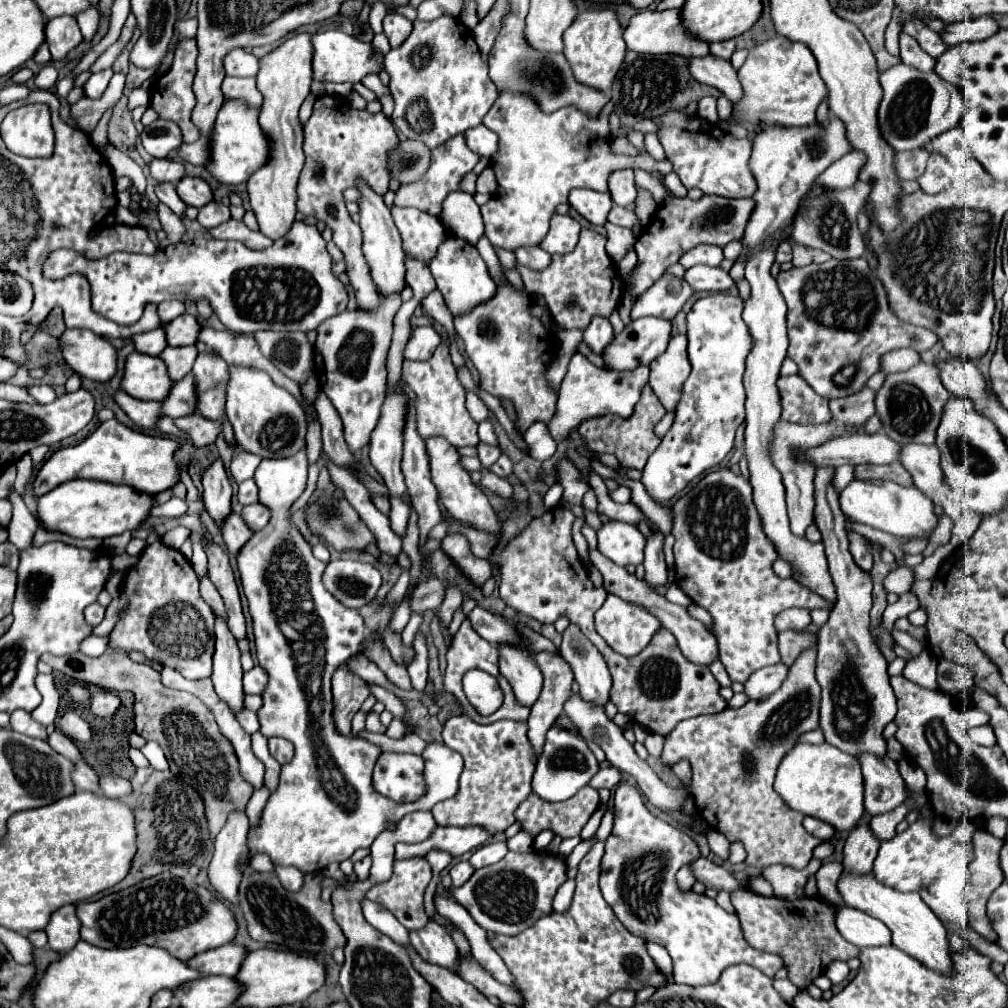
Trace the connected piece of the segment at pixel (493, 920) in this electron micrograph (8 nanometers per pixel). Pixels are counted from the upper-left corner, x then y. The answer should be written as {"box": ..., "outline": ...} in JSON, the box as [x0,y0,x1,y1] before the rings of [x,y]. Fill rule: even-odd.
{"box":[452,851,566,935],"outline":[[[536,851],[536,853],[508,853],[502,861],[496,865],[490,865],[488,869],[478,869],[474,871],[474,877],[470,877],[468,883],[464,883],[458,889],[452,889],[452,897],[472,913],[472,919],[488,933],[496,935],[516,935],[522,933],[524,929],[532,927],[540,917],[552,913],[552,899],[558,891],[558,887],[566,881],[566,863],[564,859],[560,861],[556,855],[550,855],[546,851]]]}

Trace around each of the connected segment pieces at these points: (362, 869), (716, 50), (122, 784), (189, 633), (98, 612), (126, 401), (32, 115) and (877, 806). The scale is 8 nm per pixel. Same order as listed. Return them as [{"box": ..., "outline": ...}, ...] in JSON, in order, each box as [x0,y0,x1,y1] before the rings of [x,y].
[{"box":[354,855,372,880],"outline":[[[370,855],[356,862],[354,864],[354,871],[356,877],[359,880],[366,879],[369,876],[371,866],[372,866],[372,858]]]},{"box":[710,39,736,61],"outline":[[[734,39],[718,41],[718,43],[710,43],[710,53],[712,53],[714,57],[726,59],[726,61],[730,61],[730,55],[734,53],[734,49],[736,49],[736,41],[734,41]]]},{"box":[100,775,134,799],"outline":[[[116,775],[102,777],[100,787],[104,791],[104,797],[108,797],[108,799],[124,799],[134,791],[132,783],[128,779],[122,779],[122,777],[116,777]]]},{"box":[108,543,216,679],"outline":[[[152,543],[142,551],[138,565],[126,573],[124,581],[136,581],[136,585],[134,589],[126,585],[130,607],[122,625],[116,625],[110,633],[108,649],[126,655],[130,651],[140,651],[146,659],[172,667],[188,679],[210,677],[216,615],[198,593],[198,577],[190,561],[172,547]]]},{"box":[84,603,104,627],"outline":[[[92,603],[92,605],[86,607],[84,617],[86,617],[86,623],[88,623],[90,627],[96,627],[96,625],[104,619],[104,607],[98,605],[98,603]]]},{"box":[114,391,162,429],"outline":[[[118,391],[114,395],[116,403],[126,411],[126,415],[140,427],[154,429],[162,417],[162,401],[142,401],[134,399],[124,391]]]},{"box":[2,103,54,157],"outline":[[[34,103],[14,109],[2,121],[2,139],[6,147],[26,157],[52,157],[54,129],[48,105]]]},{"box":[858,755,908,817],"outline":[[[860,755],[858,761],[864,775],[864,807],[872,817],[890,813],[906,801],[908,791],[896,761],[874,755]]]}]

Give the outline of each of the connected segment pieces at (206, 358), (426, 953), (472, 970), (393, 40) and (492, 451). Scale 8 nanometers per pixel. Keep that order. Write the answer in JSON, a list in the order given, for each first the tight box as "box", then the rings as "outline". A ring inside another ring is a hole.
[{"box":[194,349,228,419],"outline":[[[212,349],[198,353],[194,363],[198,405],[196,413],[208,419],[220,419],[224,415],[226,385],[228,385],[228,363]]]},{"box":[408,921,458,969],"outline":[[[430,921],[428,925],[424,925],[424,929],[418,929],[416,933],[408,931],[408,935],[412,947],[426,961],[442,965],[446,969],[454,969],[458,965],[458,949],[446,929],[436,921]]]},{"box":[456,955,520,1005],"outline":[[[460,955],[460,969],[456,969],[456,973],[472,983],[482,995],[486,997],[498,997],[502,1003],[514,1003],[520,1005],[520,997],[516,997],[516,991],[512,991],[506,985],[500,985],[492,973],[488,973],[486,969],[482,969],[480,965],[476,965],[476,959],[472,955]]]},{"box":[384,13,412,47],"outline":[[[394,13],[384,17],[384,35],[388,37],[392,47],[400,47],[408,39],[410,31],[412,31],[412,23],[404,15]]]},{"box":[477,442,501,468],"outline":[[[481,442],[477,446],[477,450],[478,458],[481,461],[481,464],[486,468],[492,466],[501,455],[501,451],[498,447],[490,447]]]}]

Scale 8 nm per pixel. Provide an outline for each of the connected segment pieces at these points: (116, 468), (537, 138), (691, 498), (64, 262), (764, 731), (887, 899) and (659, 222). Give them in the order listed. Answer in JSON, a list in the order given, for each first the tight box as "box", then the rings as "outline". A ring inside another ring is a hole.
[{"box":[32,419,178,497],"outline":[[[110,419],[100,423],[100,427],[82,443],[52,453],[52,457],[46,459],[40,467],[32,483],[32,491],[34,497],[42,497],[60,483],[66,483],[70,479],[94,479],[114,485],[128,485],[142,493],[156,495],[164,489],[170,489],[178,481],[178,467],[174,463],[176,449],[178,443],[170,437],[144,435],[140,431],[126,427],[118,419]]]},{"box":[480,93,636,251],"outline":[[[500,93],[484,117],[484,125],[500,137],[498,151],[492,155],[490,165],[496,173],[498,187],[504,191],[480,207],[486,237],[492,247],[516,251],[518,247],[540,245],[540,239],[548,233],[550,217],[560,203],[568,203],[568,193],[574,187],[586,185],[594,191],[608,191],[608,179],[614,171],[636,167],[634,157],[612,151],[612,141],[616,139],[610,131],[612,111],[614,105],[608,101],[596,117],[576,107],[544,113],[540,105],[524,93]]]},{"box":[672,469,834,683],"outline":[[[730,469],[710,471],[706,477],[702,477],[702,479],[698,481],[698,485],[692,487],[692,491],[688,491],[684,497],[680,497],[680,499],[672,505],[672,515],[674,515],[672,535],[674,535],[674,539],[676,539],[676,543],[674,543],[676,583],[680,585],[680,589],[682,589],[696,605],[704,607],[704,609],[712,615],[712,619],[714,619],[714,635],[716,635],[718,647],[720,647],[720,661],[724,663],[724,667],[726,667],[726,671],[728,671],[728,675],[730,675],[732,681],[744,683],[744,681],[748,681],[748,677],[750,677],[754,671],[758,671],[758,669],[762,669],[762,667],[768,667],[768,665],[776,665],[776,663],[780,661],[778,647],[776,647],[776,629],[774,629],[774,617],[776,617],[780,611],[784,611],[784,609],[788,609],[788,607],[802,607],[802,609],[808,609],[808,611],[812,611],[812,609],[828,609],[828,611],[830,611],[830,609],[834,607],[832,601],[824,601],[824,597],[812,593],[810,589],[804,589],[804,585],[800,585],[796,579],[792,579],[792,577],[780,579],[780,577],[772,571],[772,563],[774,563],[774,559],[778,557],[778,553],[776,553],[776,547],[772,545],[772,541],[768,541],[766,533],[762,531],[760,515],[756,513],[756,505],[754,505],[754,501],[752,501],[752,487],[750,487],[750,483],[748,483],[742,475],[734,475]]]},{"box":[43,221,348,333],"outline":[[[294,221],[290,231],[274,241],[266,251],[252,251],[240,241],[220,241],[220,239],[192,239],[158,249],[152,255],[140,253],[112,253],[106,259],[88,261],[70,249],[58,249],[50,253],[43,265],[43,275],[47,279],[62,279],[72,273],[84,273],[92,285],[92,309],[100,317],[114,321],[118,325],[136,323],[148,303],[162,303],[168,299],[198,303],[206,299],[218,319],[226,329],[234,333],[254,333],[260,329],[272,331],[310,331],[316,329],[328,317],[342,313],[348,305],[348,291],[332,273],[332,259],[326,253],[326,241],[314,225]]]},{"box":[662,645,820,869],"outline":[[[816,645],[804,649],[794,665],[782,687],[766,699],[748,701],[744,707],[738,709],[724,709],[714,715],[694,717],[676,725],[676,729],[668,735],[664,743],[662,763],[672,767],[678,759],[688,759],[692,765],[692,797],[696,801],[700,817],[716,831],[724,833],[728,841],[742,841],[746,849],[746,863],[758,869],[766,865],[788,865],[794,869],[806,869],[808,861],[812,859],[812,849],[820,845],[820,839],[812,837],[804,831],[802,819],[804,815],[790,809],[784,799],[774,791],[774,777],[780,759],[796,745],[796,737],[800,733],[812,731],[818,727],[818,707],[820,707],[820,685],[814,675],[816,667]]]},{"box":[838,875,952,975],"outline":[[[862,875],[862,877],[840,877],[838,881],[838,889],[844,897],[844,901],[854,907],[860,909],[876,919],[880,919],[892,933],[892,943],[902,949],[904,953],[908,953],[910,957],[914,957],[916,961],[920,961],[922,965],[926,965],[928,969],[940,973],[940,975],[952,975],[952,947],[948,943],[948,933],[944,929],[944,925],[940,923],[940,919],[932,913],[932,909],[922,901],[922,897],[918,893],[896,893],[896,889],[888,889],[886,885],[880,885],[874,875]]]},{"box":[628,187,754,301],"outline":[[[668,187],[664,189],[666,189],[664,201],[652,215],[650,223],[642,229],[634,245],[638,263],[634,267],[634,273],[628,285],[628,293],[632,295],[632,301],[636,301],[646,289],[650,289],[666,273],[670,265],[680,261],[680,257],[688,249],[694,249],[700,243],[724,247],[728,241],[740,239],[754,207],[750,199],[726,199],[718,195],[702,195],[698,201],[692,201],[688,197],[672,195]]]}]

